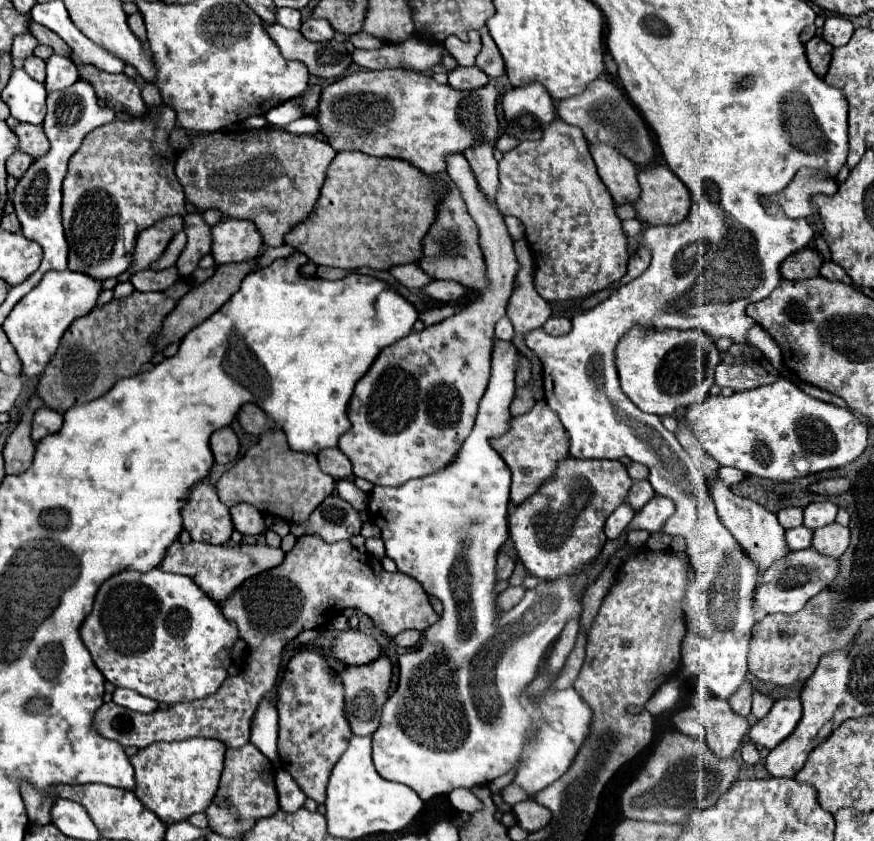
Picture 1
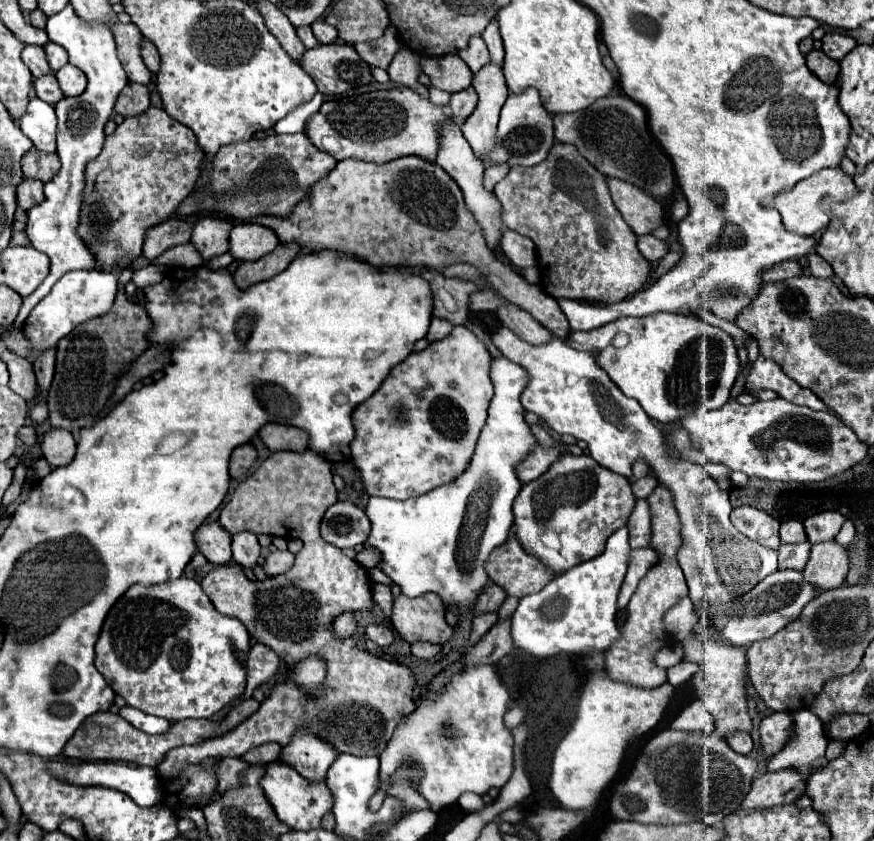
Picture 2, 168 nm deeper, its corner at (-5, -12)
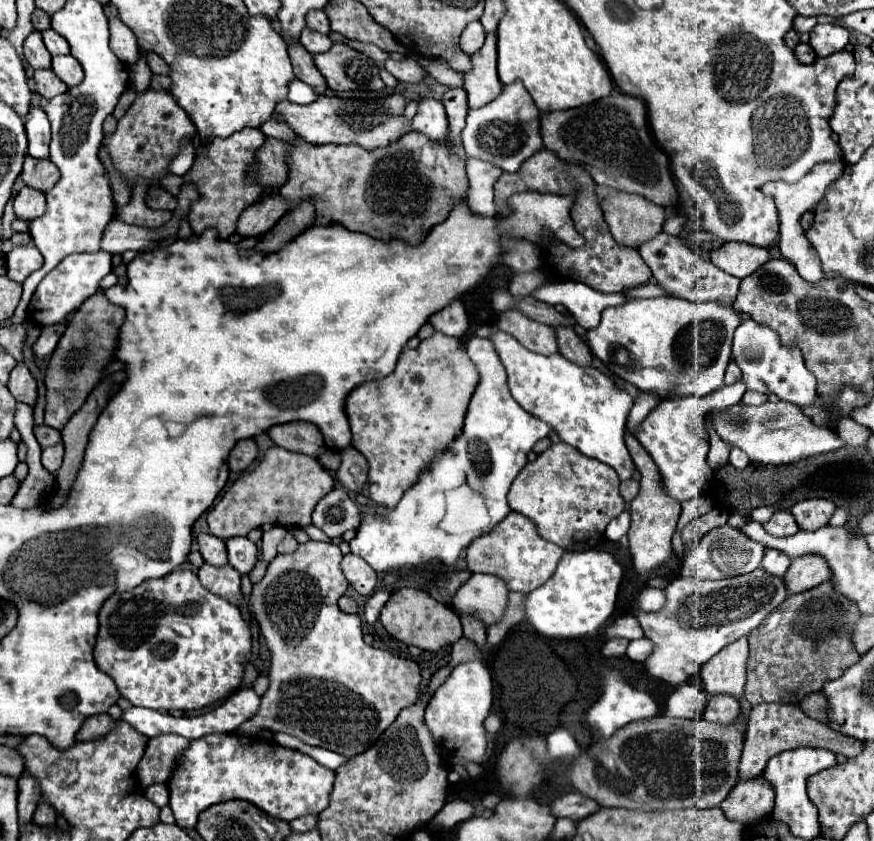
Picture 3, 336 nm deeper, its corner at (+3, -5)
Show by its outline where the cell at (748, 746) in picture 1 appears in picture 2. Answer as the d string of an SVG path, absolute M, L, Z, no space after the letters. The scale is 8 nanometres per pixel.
M734 734L728 738L728 744L732 750L736 750L738 754L750 754L752 752L752 738L750 734Z

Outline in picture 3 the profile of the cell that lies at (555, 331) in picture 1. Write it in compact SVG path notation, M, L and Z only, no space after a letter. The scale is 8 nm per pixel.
M652 297L652 299L632 299L620 307L608 307L602 313L602 321L596 329L586 333L586 343L594 357L598 357L612 373L622 377L626 383L636 385L640 391L654 391L660 397L670 399L686 395L708 395L724 385L724 371L730 363L730 341L734 329L742 323L742 313L732 309L732 305L720 303L690 303L678 297Z

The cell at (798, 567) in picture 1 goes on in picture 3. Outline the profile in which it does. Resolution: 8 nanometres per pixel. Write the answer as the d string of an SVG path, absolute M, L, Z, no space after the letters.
M764 569L720 581L678 577L664 591L664 607L656 613L638 611L636 619L644 631L644 637L654 643L652 653L642 663L646 673L672 685L686 683L722 647L748 635L786 599L784 581L764 573Z

